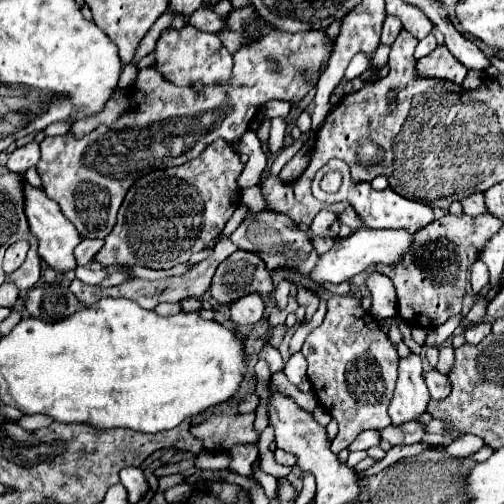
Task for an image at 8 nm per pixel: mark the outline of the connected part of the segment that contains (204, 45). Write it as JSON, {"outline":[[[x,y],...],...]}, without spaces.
{"outline":[[[186,25],[182,29],[168,27],[166,31],[162,31],[154,53],[156,53],[154,67],[160,73],[164,73],[164,77],[174,85],[194,87],[196,83],[202,83],[206,87],[228,83],[228,79],[232,79],[232,63],[234,63],[232,55],[224,49],[224,45],[220,43],[220,39],[216,39],[216,35],[198,31],[192,25]]]}

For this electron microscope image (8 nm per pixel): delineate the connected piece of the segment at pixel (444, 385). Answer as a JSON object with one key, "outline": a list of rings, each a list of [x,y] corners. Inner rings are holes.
{"outline":[[[432,369],[432,371],[428,371],[424,375],[424,379],[426,379],[426,385],[428,385],[428,391],[430,391],[432,399],[444,399],[444,397],[448,397],[448,393],[450,393],[452,387],[450,387],[450,379],[446,375],[442,375],[436,369]]]}

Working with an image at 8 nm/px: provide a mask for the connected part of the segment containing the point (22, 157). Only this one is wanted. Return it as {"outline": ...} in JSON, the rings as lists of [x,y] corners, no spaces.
{"outline":[[[28,143],[28,145],[24,145],[24,147],[18,147],[18,149],[10,155],[6,167],[8,167],[10,171],[14,171],[14,173],[24,173],[26,169],[34,167],[34,165],[38,163],[38,159],[40,159],[38,143]]]}

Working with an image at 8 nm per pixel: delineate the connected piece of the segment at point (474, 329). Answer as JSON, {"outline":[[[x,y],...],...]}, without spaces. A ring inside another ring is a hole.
{"outline":[[[476,323],[476,325],[466,329],[466,341],[468,343],[480,343],[488,333],[490,333],[490,325],[488,323]]]}

